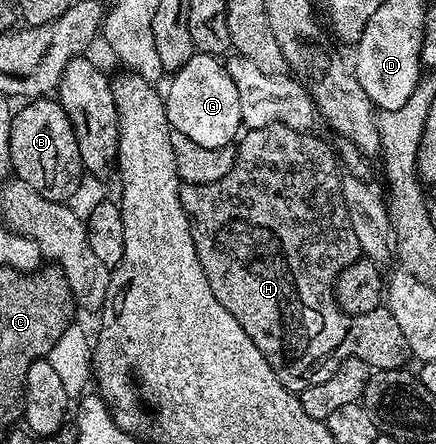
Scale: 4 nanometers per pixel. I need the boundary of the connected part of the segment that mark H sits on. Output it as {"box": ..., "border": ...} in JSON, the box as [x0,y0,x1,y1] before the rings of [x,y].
{"box":[179,125,411,395],"border":[[[285,125],[247,129],[237,141],[233,171],[212,185],[184,184],[179,190],[191,221],[197,259],[201,259],[213,295],[241,323],[245,335],[257,343],[277,379],[296,395],[313,383],[325,383],[336,364],[347,357],[361,359],[375,371],[402,369],[411,357],[405,335],[386,307],[355,317],[343,312],[335,301],[335,280],[349,263],[359,260],[361,252],[342,197],[337,154],[313,134]]]}

